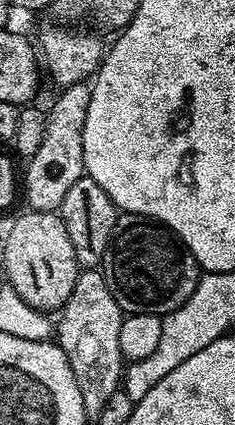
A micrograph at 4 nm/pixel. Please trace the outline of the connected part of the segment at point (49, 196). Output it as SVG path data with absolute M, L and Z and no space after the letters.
M80 83L69 85L58 90L59 98L46 110L47 126L45 139L41 147L26 162L27 165L27 201L32 210L55 211L65 199L69 187L84 176L83 167L83 124L89 111L91 85Z

